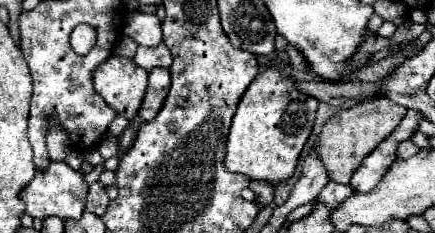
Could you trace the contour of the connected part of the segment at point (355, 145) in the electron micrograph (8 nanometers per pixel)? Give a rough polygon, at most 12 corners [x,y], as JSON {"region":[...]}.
{"region":[[387,100],[333,116],[317,138],[331,182],[353,172],[405,116]]}

